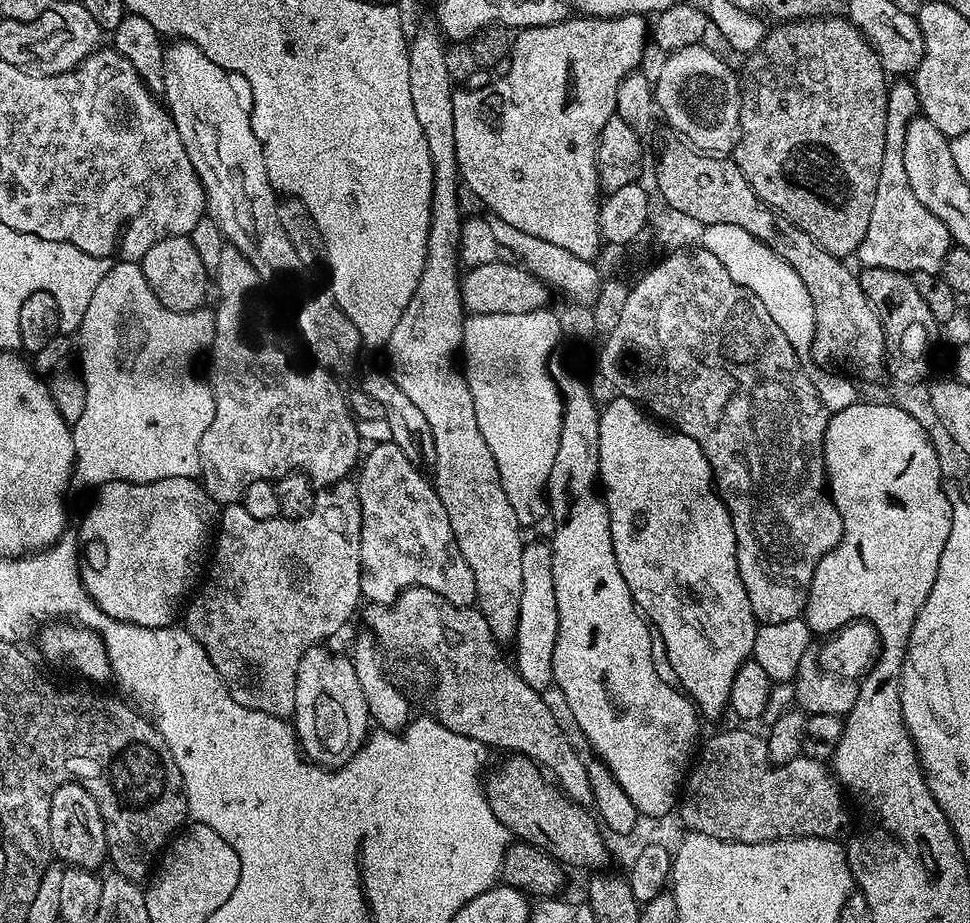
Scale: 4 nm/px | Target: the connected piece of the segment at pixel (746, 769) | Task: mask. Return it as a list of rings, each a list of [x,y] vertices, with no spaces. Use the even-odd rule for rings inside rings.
[[[747,727],[732,728],[729,732],[720,732],[717,736],[712,736],[708,741],[703,741],[702,747],[698,752],[698,759],[694,767],[689,771],[686,777],[686,783],[682,788],[682,795],[678,800],[678,815],[688,832],[697,832],[706,834],[710,838],[718,838],[726,842],[735,844],[765,844],[775,840],[790,840],[793,836],[817,836],[818,838],[836,838],[841,834],[844,828],[844,800],[845,793],[842,791],[831,767],[823,760],[815,760],[803,754],[795,756],[790,762],[785,764],[773,764],[772,759],[768,757],[768,741],[763,735],[756,732],[747,732]]]

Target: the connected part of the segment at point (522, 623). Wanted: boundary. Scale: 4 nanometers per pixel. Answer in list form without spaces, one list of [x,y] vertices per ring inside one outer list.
[[[529,539],[525,543],[522,550],[522,606],[520,607],[520,613],[518,614],[518,626],[516,627],[516,638],[514,641],[514,647],[516,647],[516,660],[514,656],[514,667],[519,672],[520,677],[524,679],[530,687],[537,690],[545,690],[544,688],[551,689],[552,683],[552,667],[554,666],[554,642],[558,638],[558,602],[554,598],[554,574],[552,573],[552,545],[547,539],[544,540],[531,540]]]

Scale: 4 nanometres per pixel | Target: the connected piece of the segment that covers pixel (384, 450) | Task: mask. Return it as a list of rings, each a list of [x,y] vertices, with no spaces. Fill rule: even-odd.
[[[391,442],[376,444],[367,449],[358,468],[360,509],[362,510],[362,534],[360,535],[360,595],[373,604],[392,604],[407,588],[429,588],[442,594],[454,606],[470,608],[476,604],[474,570],[466,566],[462,550],[450,530],[450,518],[446,506],[436,493],[436,485],[423,476],[421,469],[398,446]]]

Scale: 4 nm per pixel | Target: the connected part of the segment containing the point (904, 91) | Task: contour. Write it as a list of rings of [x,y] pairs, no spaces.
[[[908,78],[900,80],[888,89],[886,102],[886,154],[882,158],[882,174],[878,174],[878,190],[874,194],[874,210],[870,210],[870,226],[866,226],[866,238],[855,252],[855,259],[866,268],[881,268],[895,272],[935,272],[944,267],[948,249],[954,241],[947,226],[936,218],[918,200],[906,178],[904,143],[910,121],[921,111],[920,93]]]

